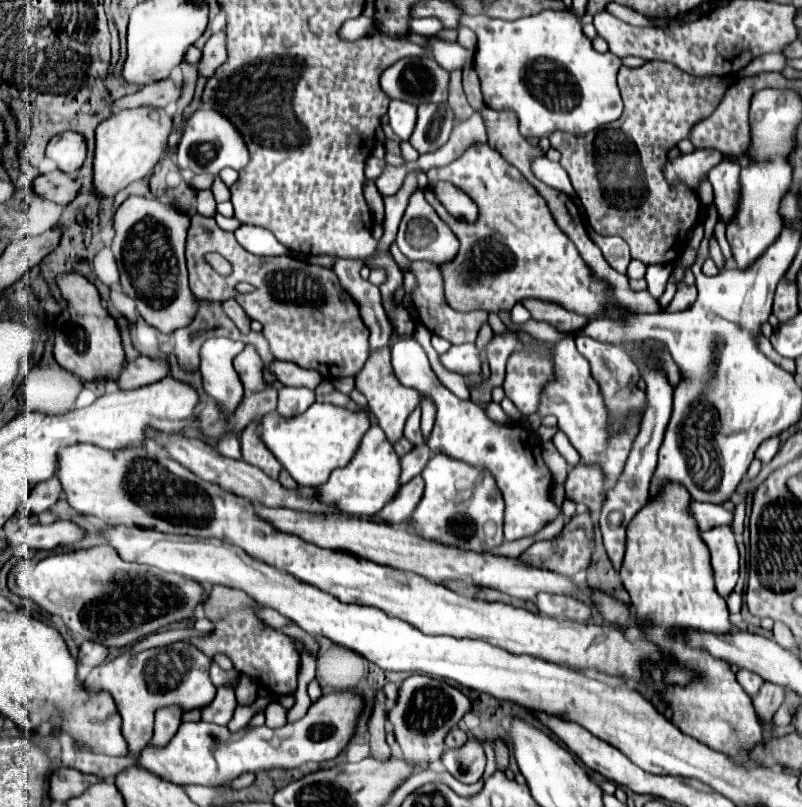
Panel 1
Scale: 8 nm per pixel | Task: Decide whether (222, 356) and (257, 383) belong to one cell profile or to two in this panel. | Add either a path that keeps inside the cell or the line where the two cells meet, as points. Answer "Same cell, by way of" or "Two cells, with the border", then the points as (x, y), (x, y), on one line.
Two cells, with the border (245, 344), (242, 352), (234, 357), (233, 366), (238, 372), (240, 381), (243, 383), (243, 390), (247, 394)

